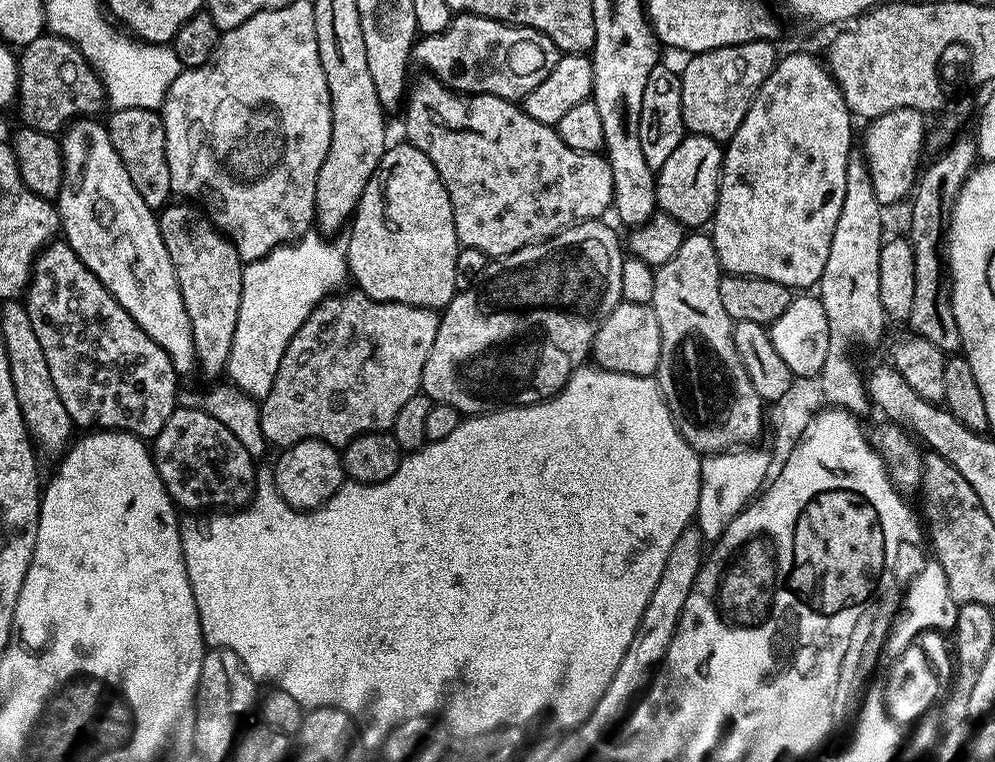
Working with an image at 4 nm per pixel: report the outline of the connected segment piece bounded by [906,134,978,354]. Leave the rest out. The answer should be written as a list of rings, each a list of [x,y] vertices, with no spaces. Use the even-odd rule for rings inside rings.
[[[965,134],[953,139],[947,148],[935,157],[928,169],[919,173],[910,196],[912,209],[908,212],[906,239],[914,250],[914,310],[906,324],[915,335],[937,344],[945,354],[961,351],[958,322],[954,322],[954,310],[950,299],[950,288],[946,283],[946,256],[942,249],[946,244],[946,221],[960,193],[960,187],[972,169],[978,164],[978,144]]]

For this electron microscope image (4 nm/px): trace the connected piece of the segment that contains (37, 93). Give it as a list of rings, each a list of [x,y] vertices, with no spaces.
[[[45,34],[39,36],[38,38],[34,38],[34,42],[23,45],[22,51],[19,53],[18,56],[18,63],[20,66],[20,73],[18,74],[18,90],[16,91],[16,104],[18,105],[18,109],[20,108],[21,118],[24,119],[21,120],[23,127],[33,128],[34,130],[42,130],[43,132],[50,132],[56,134],[59,133],[61,130],[67,128],[68,125],[77,118],[96,118],[101,115],[99,113],[100,111],[105,111],[106,97],[104,94],[103,82],[101,82],[101,80],[98,78],[98,74],[93,70],[93,68],[90,67],[87,58],[80,53],[80,51],[78,50],[78,46],[74,46],[66,38],[62,38],[61,36],[53,36],[51,34]]]

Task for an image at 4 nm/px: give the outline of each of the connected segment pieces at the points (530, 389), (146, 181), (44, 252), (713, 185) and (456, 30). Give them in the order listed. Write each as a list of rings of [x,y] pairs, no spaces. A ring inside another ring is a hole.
[[[603,219],[582,220],[579,224],[569,224],[550,240],[540,240],[536,244],[522,246],[522,250],[514,250],[514,254],[493,259],[486,266],[486,270],[478,278],[476,289],[468,286],[465,290],[457,291],[456,297],[451,300],[440,316],[438,334],[434,338],[434,346],[430,346],[430,358],[426,358],[426,366],[422,370],[420,387],[423,395],[428,396],[437,404],[454,406],[462,414],[483,414],[497,411],[501,406],[523,406],[539,404],[551,400],[560,389],[568,383],[569,376],[589,359],[592,351],[592,341],[596,339],[598,330],[604,319],[600,317],[600,264],[606,262],[606,310],[613,312],[622,302],[622,262],[625,253],[622,251],[622,240],[616,237],[616,232]]]
[[[118,108],[111,115],[106,120],[110,142],[114,150],[118,150],[118,158],[122,158],[122,166],[126,166],[126,174],[130,174],[134,190],[138,190],[146,206],[153,210],[163,209],[173,199],[174,193],[170,186],[170,166],[166,166],[166,130],[159,111],[150,108]]]
[[[53,239],[40,249],[36,263],[32,266],[32,277],[28,279],[26,303],[30,322],[34,325],[34,334],[38,334],[42,354],[46,354],[46,366],[50,366],[50,379],[54,382],[54,390],[58,390],[58,398],[62,398],[62,406],[66,406],[66,414],[70,414],[73,425],[77,429],[84,428],[80,430],[111,430],[129,432],[132,436],[141,438],[155,438],[158,430],[162,430],[162,426],[166,426],[166,418],[170,418],[170,414],[178,406],[178,400],[176,400],[178,377],[172,360],[166,354],[166,350],[162,350],[162,346],[158,346],[158,342],[154,342],[154,338],[146,335],[138,326],[138,322],[134,322],[134,318],[130,318],[130,314],[126,314],[126,310],[113,298],[110,290],[106,290],[106,286],[102,286],[100,279],[85,266],[82,258],[78,258],[78,254],[74,254],[74,250],[63,239]]]
[[[685,135],[683,142],[666,158],[666,163],[656,173],[656,206],[670,214],[688,230],[700,230],[716,213],[720,171],[724,165],[724,148],[721,141],[705,136]]]
[[[469,12],[453,15],[446,30],[429,36],[421,35],[412,46],[412,60],[420,63],[424,70],[441,80],[453,92],[463,92],[474,96],[490,94],[513,102],[523,101],[524,96],[530,94],[530,90],[534,90],[534,86],[538,86],[538,82],[542,82],[542,78],[546,78],[550,70],[554,70],[561,55],[560,49],[554,46],[554,42],[550,42],[550,38],[546,38],[546,34],[538,30],[518,28],[514,24],[503,24],[500,20]],[[516,44],[540,44],[540,48],[544,48],[544,68],[536,68],[536,72],[516,72],[516,68],[512,68],[512,48],[516,48]]]

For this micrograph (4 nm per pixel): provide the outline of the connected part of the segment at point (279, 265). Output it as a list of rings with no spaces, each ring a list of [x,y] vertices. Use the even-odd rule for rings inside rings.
[[[310,230],[305,236],[290,244],[281,244],[270,254],[266,254],[261,260],[254,260],[243,265],[244,277],[242,278],[242,298],[238,310],[238,326],[234,326],[234,346],[230,350],[226,376],[233,385],[236,385],[246,395],[253,398],[263,398],[270,394],[270,386],[274,386],[274,378],[278,374],[278,366],[282,362],[282,354],[290,342],[290,338],[302,326],[302,322],[316,308],[316,305],[326,296],[331,296],[336,288],[343,282],[344,276],[349,275],[348,261],[342,258],[342,248],[335,245],[331,238],[319,231]],[[310,256],[315,256],[318,262],[318,270],[324,274],[325,280],[316,284],[314,282],[301,282],[298,274],[292,274],[286,268],[286,264],[292,262],[298,264],[306,262]]]

